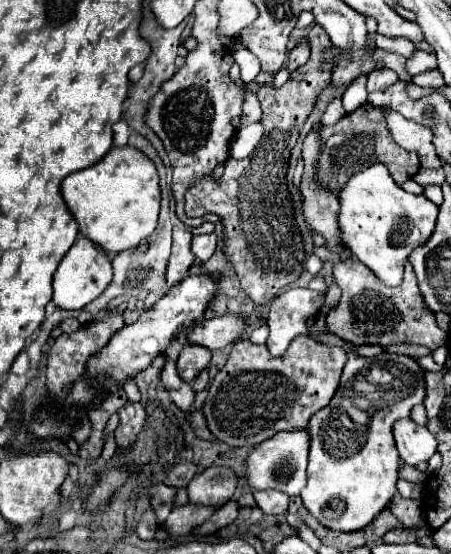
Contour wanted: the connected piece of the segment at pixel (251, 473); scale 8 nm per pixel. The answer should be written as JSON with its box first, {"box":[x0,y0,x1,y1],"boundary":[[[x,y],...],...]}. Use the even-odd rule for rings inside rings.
{"box":[246,432,308,496],"boundary":[[[278,432],[274,438],[260,444],[250,452],[246,460],[246,476],[254,490],[276,488],[288,496],[300,496],[300,490],[306,486],[306,452],[308,452],[308,434],[300,432]]]}

